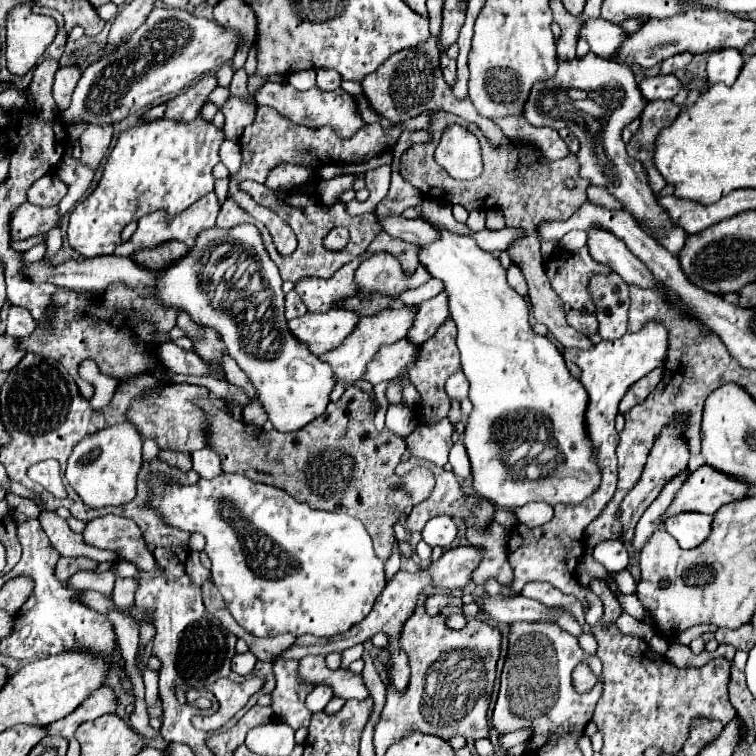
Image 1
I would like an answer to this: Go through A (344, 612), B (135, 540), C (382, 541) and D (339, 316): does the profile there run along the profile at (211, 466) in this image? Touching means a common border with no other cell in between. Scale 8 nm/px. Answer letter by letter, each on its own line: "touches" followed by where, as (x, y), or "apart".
A: touches (212, 477)
B: apart
C: touches (218, 456)
D: apart

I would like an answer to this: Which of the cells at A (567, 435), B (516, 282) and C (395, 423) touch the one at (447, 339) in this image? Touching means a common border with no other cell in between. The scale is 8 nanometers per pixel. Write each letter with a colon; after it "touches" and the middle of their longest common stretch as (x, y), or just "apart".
A: touches (456, 343)
B: apart
C: touches (414, 417)

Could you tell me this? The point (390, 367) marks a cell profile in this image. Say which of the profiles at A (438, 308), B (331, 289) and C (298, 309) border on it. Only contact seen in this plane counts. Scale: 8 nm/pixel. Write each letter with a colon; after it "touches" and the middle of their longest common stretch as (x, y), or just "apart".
A: touches (413, 342)
B: apart
C: apart

